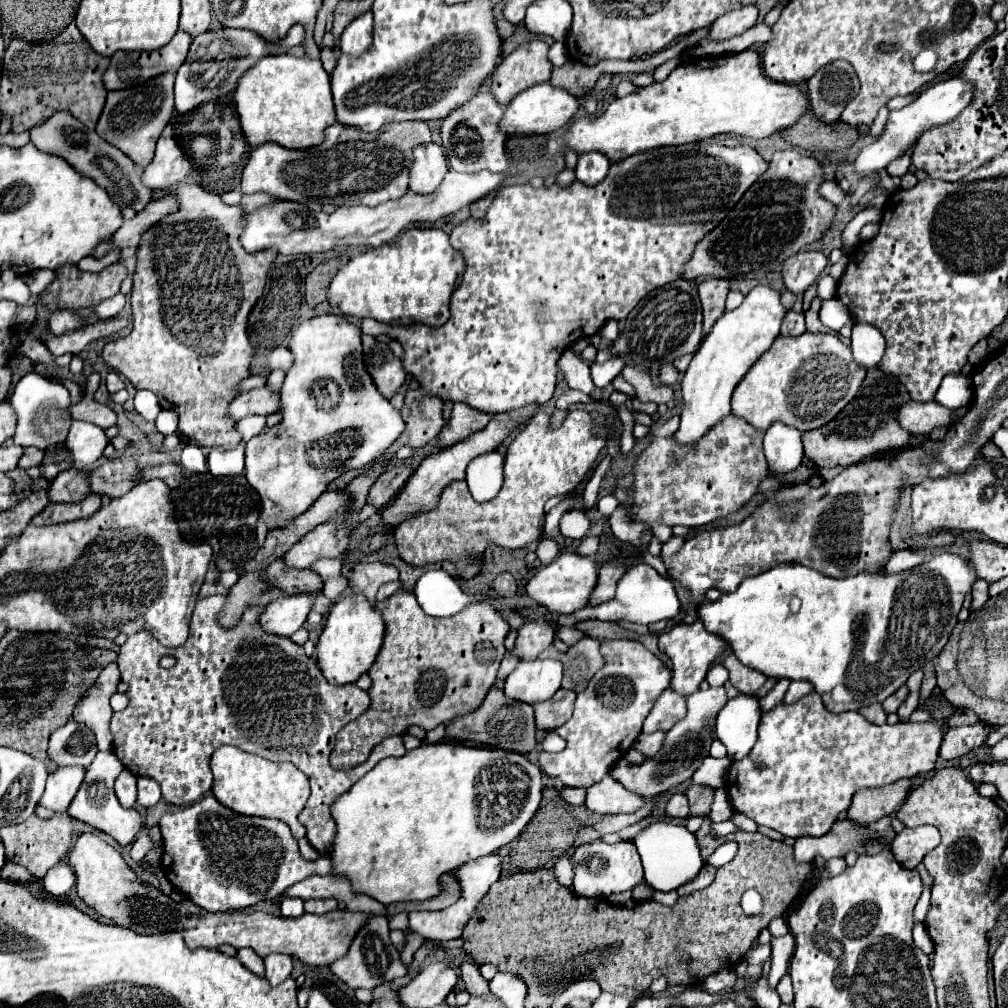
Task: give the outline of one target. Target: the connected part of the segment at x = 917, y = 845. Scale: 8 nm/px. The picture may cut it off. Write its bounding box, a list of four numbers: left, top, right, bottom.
[892,826,940,868]

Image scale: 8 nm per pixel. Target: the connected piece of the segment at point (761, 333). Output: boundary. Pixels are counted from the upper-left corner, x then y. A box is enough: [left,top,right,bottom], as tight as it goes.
[676,286,788,444]

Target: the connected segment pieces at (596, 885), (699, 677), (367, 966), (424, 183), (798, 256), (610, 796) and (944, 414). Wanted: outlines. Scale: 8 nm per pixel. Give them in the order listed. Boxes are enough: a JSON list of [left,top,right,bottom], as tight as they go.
[[570,840,642,898],[658,620,724,696],[330,916,408,990],[408,142,448,194],[782,250,826,296],[586,776,650,814],[900,400,952,434]]

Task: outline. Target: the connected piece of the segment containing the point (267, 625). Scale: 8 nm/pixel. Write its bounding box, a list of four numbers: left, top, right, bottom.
[260,592,318,636]

